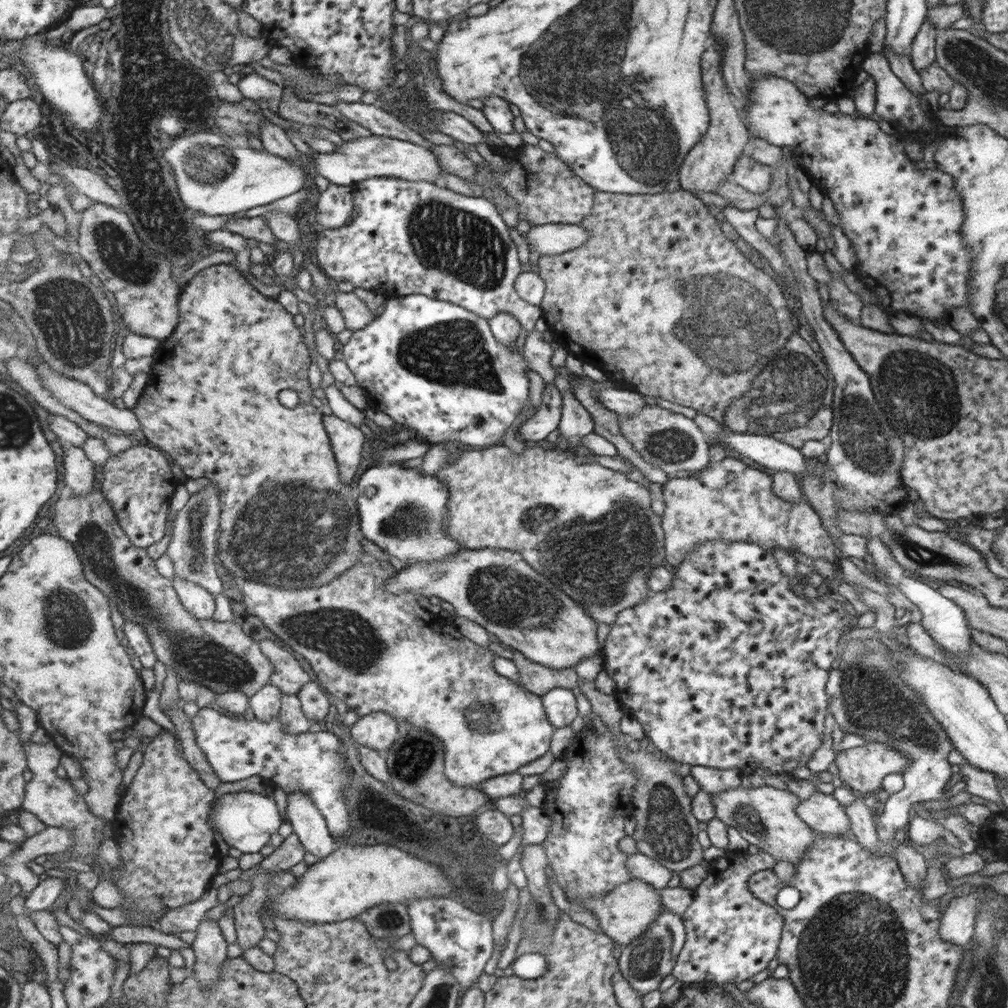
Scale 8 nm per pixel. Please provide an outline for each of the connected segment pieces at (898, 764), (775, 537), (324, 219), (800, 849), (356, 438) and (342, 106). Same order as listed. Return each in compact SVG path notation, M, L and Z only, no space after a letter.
M877 741L864 742L864 746L835 752L834 763L844 786L856 794L871 796L885 776L907 770L908 758Z
M729 455L717 464L723 468L727 480L719 482L717 488L709 488L699 478L691 480L691 477L687 477L687 482L683 477L676 477L662 484L661 496L665 510L661 514L661 526L664 531L665 560L670 567L676 567L683 561L697 543L719 539L757 543L770 553L775 548L782 548L789 554L797 551L815 561L820 558L837 567L835 556L838 551L835 544L818 515L803 498L798 502L777 498L769 474L761 474L755 468L751 470L737 460L729 460Z
M330 183L320 193L316 204L316 220L325 230L341 229L353 217L354 186L343 186Z
M771 786L761 788L741 788L716 792L711 794L715 817L727 827L733 827L749 845L757 847L759 851L769 854L776 862L788 860L794 865L809 847L813 846L816 832L797 815L799 798L787 791L776 790Z
M335 414L325 415L324 425L332 440L332 449L336 454L340 475L349 483L357 474L357 464L361 462L361 446L365 438L357 430L357 425Z
M338 101L335 106L349 119L359 126L369 130L370 134L403 140L414 145L430 149L435 145L415 131L409 129L406 124L399 121L391 113L376 108L371 104Z

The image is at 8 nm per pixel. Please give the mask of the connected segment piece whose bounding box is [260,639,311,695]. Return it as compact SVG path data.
M262 640L260 647L271 659L274 666L270 683L278 686L285 695L297 695L298 692L311 682L311 674L305 670L305 666L295 658L295 654L287 652L277 642Z

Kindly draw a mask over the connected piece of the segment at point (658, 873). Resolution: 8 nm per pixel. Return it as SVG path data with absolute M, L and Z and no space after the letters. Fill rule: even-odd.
M639 852L629 854L629 860L624 863L631 878L641 879L658 891L665 887L671 876L671 870L661 866L656 860L648 858Z

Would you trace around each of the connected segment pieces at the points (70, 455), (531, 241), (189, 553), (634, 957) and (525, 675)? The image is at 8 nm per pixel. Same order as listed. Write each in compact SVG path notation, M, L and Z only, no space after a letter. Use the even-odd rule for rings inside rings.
M64 444L64 483L72 490L72 494L87 496L94 490L93 483L97 482L95 463L86 455L85 449L81 446Z
M549 223L543 226L533 226L524 236L529 251L537 252L539 257L561 255L587 242L587 231L579 224Z
M212 482L203 491L192 494L185 508L179 512L174 522L174 532L167 552L174 560L176 574L196 582L216 594L225 594L223 582L219 579L219 572L215 561L218 556L218 538L222 523L222 502L218 484Z
M661 907L660 913L652 920L652 925L649 925L648 929L645 929L636 940L631 941L628 945L620 946L618 971L640 997L652 993L657 988L657 984L661 982L661 978L672 972L672 966L685 942L684 924L681 924L681 921L679 916ZM653 968L655 968L655 980L651 980Z
M514 650L510 659L516 666L519 675L517 684L533 694L542 695L557 687L571 690L578 683L578 676L573 667L555 670L554 668L531 662L523 654Z

